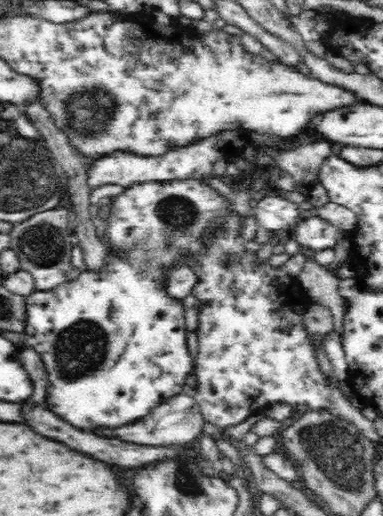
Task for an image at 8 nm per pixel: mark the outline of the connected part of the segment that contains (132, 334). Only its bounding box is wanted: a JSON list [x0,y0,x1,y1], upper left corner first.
[24,180,233,430]

